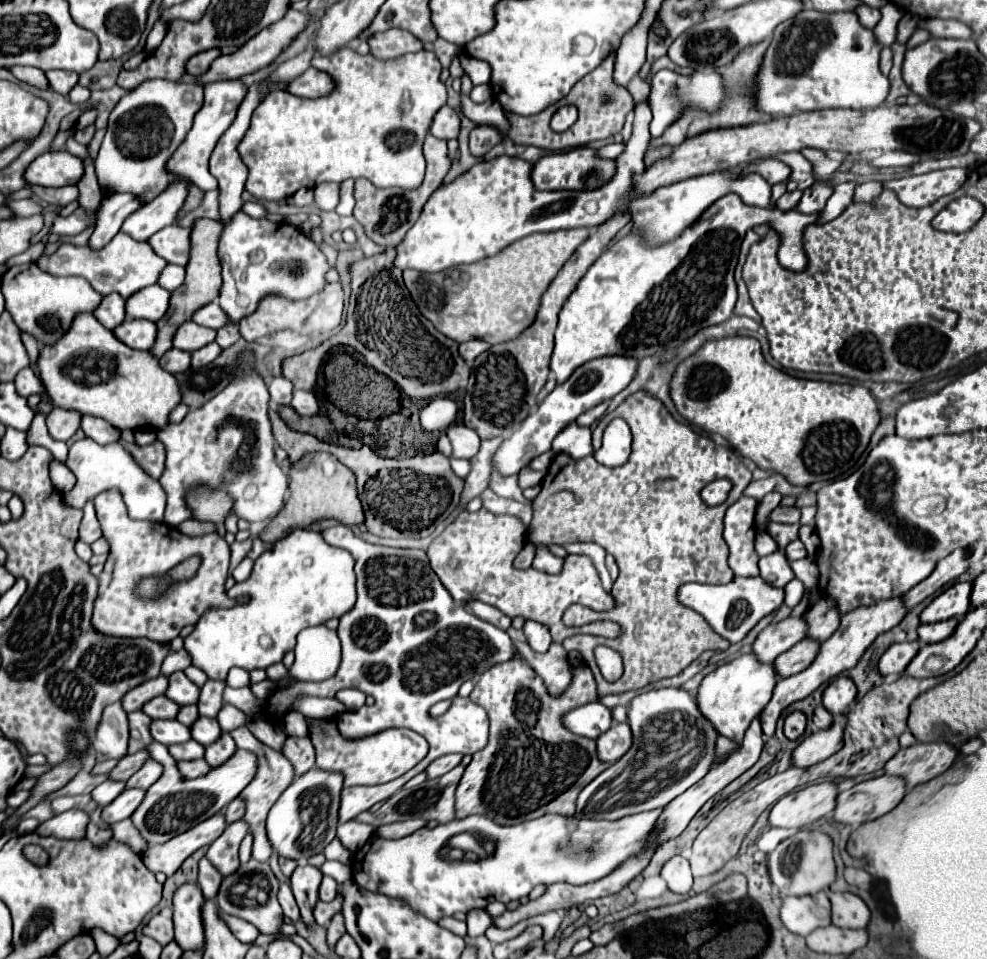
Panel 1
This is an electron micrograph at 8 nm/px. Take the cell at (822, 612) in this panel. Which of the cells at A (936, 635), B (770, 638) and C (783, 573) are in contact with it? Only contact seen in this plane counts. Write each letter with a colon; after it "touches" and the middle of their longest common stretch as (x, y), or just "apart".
A: apart
B: touches (806, 626)
C: apart

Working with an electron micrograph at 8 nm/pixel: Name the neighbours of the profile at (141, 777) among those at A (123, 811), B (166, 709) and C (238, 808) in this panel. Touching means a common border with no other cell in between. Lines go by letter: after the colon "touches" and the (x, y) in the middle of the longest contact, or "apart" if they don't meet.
A: touches (137, 788)
B: apart
C: apart

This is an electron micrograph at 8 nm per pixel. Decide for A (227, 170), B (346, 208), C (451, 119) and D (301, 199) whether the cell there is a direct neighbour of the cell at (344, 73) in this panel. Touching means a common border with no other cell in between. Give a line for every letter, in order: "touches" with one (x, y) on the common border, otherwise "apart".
A: touches (246, 132)
B: touches (347, 179)
C: touches (434, 117)
D: touches (297, 191)

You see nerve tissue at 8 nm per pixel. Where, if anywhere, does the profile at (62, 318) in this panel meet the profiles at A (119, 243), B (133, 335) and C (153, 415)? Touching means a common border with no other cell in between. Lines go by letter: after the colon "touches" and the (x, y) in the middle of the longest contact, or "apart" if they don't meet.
A: touches (70, 275)
B: apart
C: touches (69, 329)

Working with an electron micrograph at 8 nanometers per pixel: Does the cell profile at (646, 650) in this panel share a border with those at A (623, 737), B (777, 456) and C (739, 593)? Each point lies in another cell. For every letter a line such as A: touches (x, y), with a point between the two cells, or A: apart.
A: apart
B: touches (736, 451)
C: touches (700, 613)

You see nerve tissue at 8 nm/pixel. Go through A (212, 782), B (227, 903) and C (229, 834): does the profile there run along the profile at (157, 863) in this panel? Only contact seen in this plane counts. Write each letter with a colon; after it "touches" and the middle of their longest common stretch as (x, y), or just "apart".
A: touches (186, 830)
B: apart
C: touches (219, 835)

